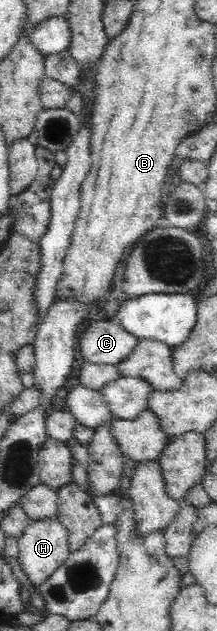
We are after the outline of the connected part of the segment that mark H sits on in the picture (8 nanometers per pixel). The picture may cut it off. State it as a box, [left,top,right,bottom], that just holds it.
[18,516,68,586]

